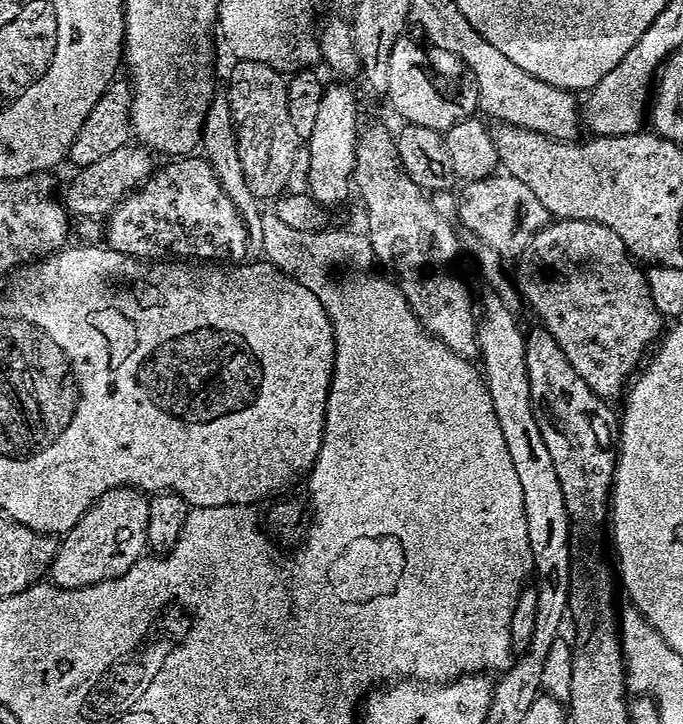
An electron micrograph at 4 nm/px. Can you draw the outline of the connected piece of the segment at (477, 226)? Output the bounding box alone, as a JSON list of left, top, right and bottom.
[454,174,550,258]

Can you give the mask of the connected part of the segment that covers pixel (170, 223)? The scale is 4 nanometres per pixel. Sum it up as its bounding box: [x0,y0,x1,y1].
[106,154,250,262]

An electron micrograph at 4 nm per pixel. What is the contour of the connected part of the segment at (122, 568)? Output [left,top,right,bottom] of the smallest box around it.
[51,486,149,588]

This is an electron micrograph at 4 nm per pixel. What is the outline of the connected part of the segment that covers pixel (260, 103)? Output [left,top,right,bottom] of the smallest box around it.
[226,60,302,202]

